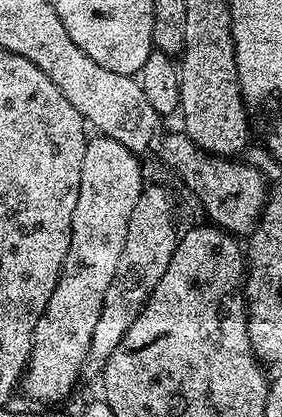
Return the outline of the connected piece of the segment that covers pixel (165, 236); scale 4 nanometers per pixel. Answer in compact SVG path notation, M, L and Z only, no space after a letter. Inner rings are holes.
M146 187L131 210L131 218L127 222L127 242L123 242L119 262L115 265L115 278L111 278L107 285L107 294L103 294L103 310L99 310L95 330L91 330L91 350L84 366L86 373L100 374L105 369L111 354L115 354L115 346L123 342L123 334L131 330L131 322L139 318L155 286L159 286L159 278L167 274L178 239L179 227L173 221L172 198L161 188Z

